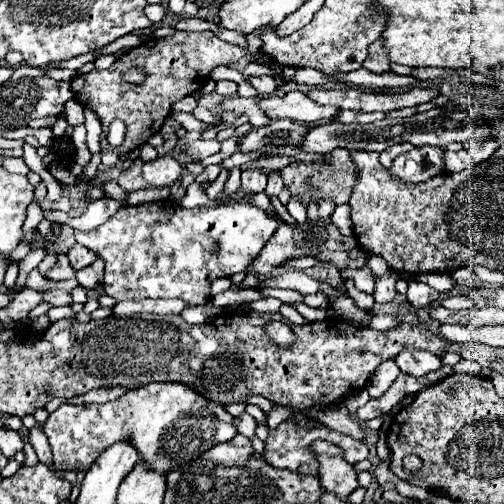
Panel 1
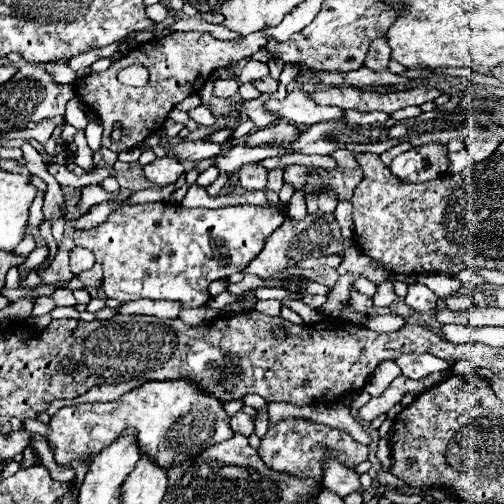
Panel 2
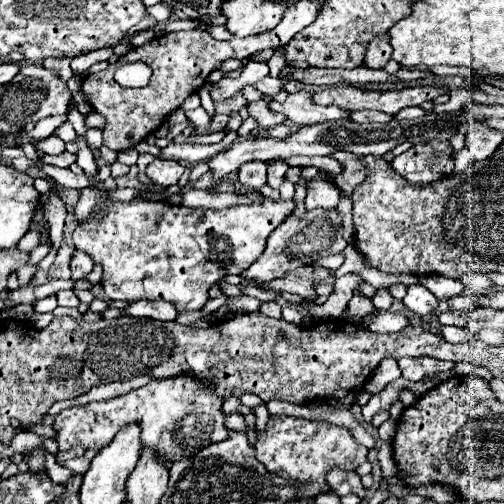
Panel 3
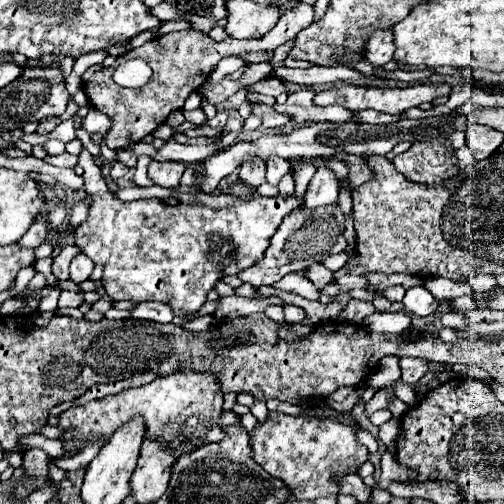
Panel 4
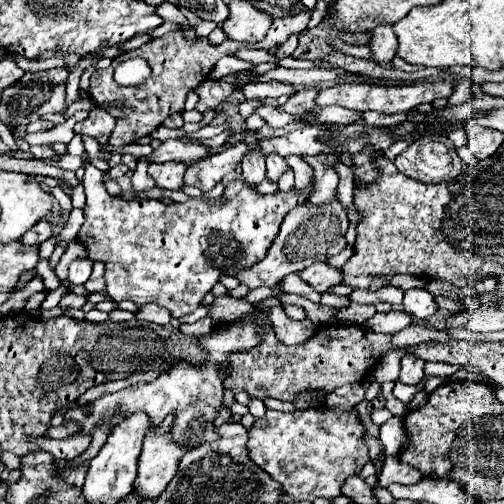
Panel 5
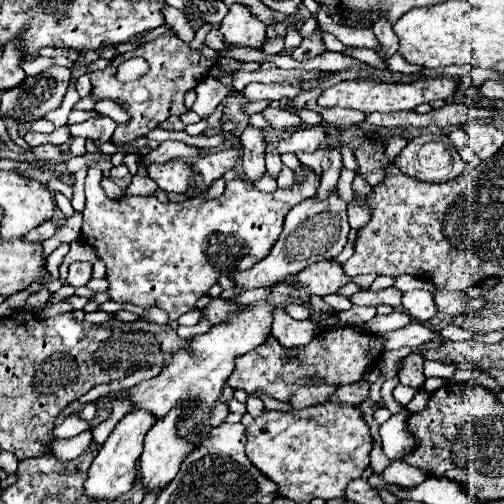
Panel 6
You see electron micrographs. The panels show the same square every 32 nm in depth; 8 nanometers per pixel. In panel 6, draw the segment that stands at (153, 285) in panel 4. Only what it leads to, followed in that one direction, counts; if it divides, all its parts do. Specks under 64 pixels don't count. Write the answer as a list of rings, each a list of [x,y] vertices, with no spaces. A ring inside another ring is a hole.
[[[308,166],[302,168],[304,180],[294,182],[290,188],[276,188],[266,194],[260,192],[252,182],[244,178],[234,178],[226,182],[226,190],[218,198],[188,198],[184,202],[166,202],[162,204],[156,196],[146,198],[126,198],[110,200],[102,186],[102,172],[98,168],[88,168],[86,176],[86,208],[84,208],[84,224],[82,238],[88,238],[88,244],[96,250],[98,258],[106,262],[106,280],[110,282],[110,298],[114,302],[130,302],[142,308],[158,306],[168,312],[170,320],[178,320],[182,314],[194,310],[196,300],[206,294],[210,286],[216,284],[220,274],[234,276],[240,270],[252,268],[256,262],[266,258],[276,244],[276,238],[282,232],[284,216],[304,198],[314,196],[320,186],[320,176]]]

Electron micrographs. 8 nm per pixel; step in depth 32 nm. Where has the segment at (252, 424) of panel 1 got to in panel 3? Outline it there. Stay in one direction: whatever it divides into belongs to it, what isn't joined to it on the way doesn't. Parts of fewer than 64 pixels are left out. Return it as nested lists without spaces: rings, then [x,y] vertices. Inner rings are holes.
[[[234,412],[234,414],[226,414],[224,416],[224,426],[230,428],[230,430],[242,430],[242,432],[248,432],[248,426],[244,424],[244,416]]]

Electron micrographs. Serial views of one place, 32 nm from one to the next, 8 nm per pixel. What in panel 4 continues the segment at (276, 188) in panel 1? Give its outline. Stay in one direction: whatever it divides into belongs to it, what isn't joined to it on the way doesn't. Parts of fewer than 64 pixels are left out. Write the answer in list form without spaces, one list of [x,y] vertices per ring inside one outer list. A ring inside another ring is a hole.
[[[270,156],[268,160],[266,160],[266,166],[268,166],[268,174],[266,174],[266,180],[270,182],[270,184],[274,184],[274,186],[278,186],[278,182],[280,182],[280,178],[290,170],[290,164],[284,160],[284,158],[274,158],[274,156]]]

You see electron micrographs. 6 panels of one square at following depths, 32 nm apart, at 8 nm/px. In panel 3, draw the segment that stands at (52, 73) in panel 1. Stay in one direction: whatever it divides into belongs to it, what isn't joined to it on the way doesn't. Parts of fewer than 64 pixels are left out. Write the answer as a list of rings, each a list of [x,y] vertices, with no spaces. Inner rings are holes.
[[[50,57],[46,58],[43,61],[43,66],[48,70],[56,72],[58,76],[60,76],[60,80],[66,83],[73,76],[73,70],[71,68],[71,60],[72,58],[69,57],[61,59]]]

